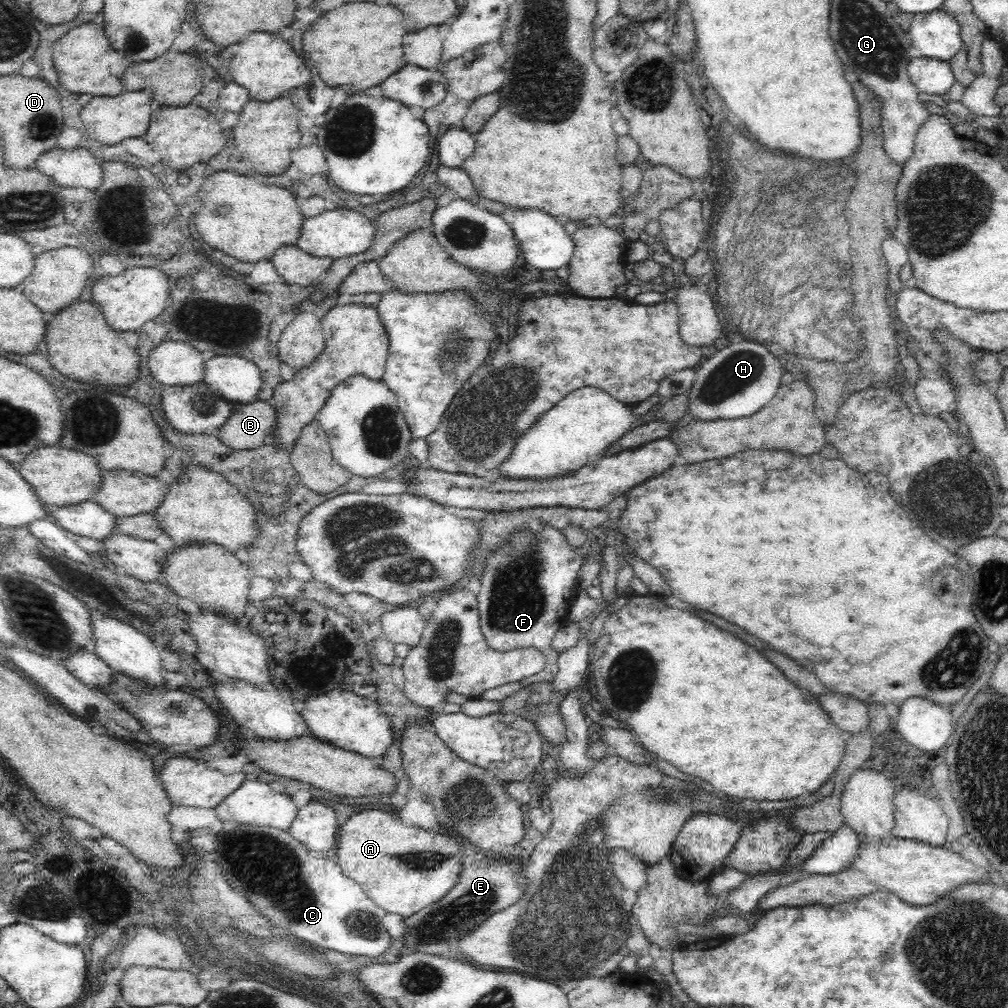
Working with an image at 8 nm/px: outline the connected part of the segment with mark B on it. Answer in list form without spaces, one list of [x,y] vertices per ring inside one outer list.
[[[254,400],[245,405],[228,403],[232,405],[233,413],[229,416],[226,424],[216,432],[226,446],[232,447],[234,450],[254,450],[273,442],[275,436],[273,430],[276,429],[278,417],[276,409],[270,401]]]

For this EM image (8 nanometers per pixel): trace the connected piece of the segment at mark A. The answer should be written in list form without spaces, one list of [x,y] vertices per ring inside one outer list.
[[[368,810],[350,816],[338,832],[340,842],[335,856],[338,858],[338,866],[342,869],[342,873],[356,881],[366,896],[380,909],[406,917],[432,904],[434,900],[440,900],[456,884],[463,852],[460,849],[461,841],[456,836],[406,826],[395,815],[394,812]]]

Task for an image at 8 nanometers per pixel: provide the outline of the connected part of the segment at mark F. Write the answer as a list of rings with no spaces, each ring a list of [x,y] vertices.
[[[550,526],[516,530],[506,546],[488,556],[486,572],[482,576],[482,590],[477,594],[480,632],[486,645],[500,653],[532,647],[540,651],[545,658],[544,668],[538,674],[532,674],[518,681],[521,687],[526,688],[539,681],[553,681],[557,675],[559,654],[550,649],[550,640],[568,621],[570,602],[580,590],[577,585],[579,570],[586,558],[585,548],[574,550],[567,544],[563,534]]]

